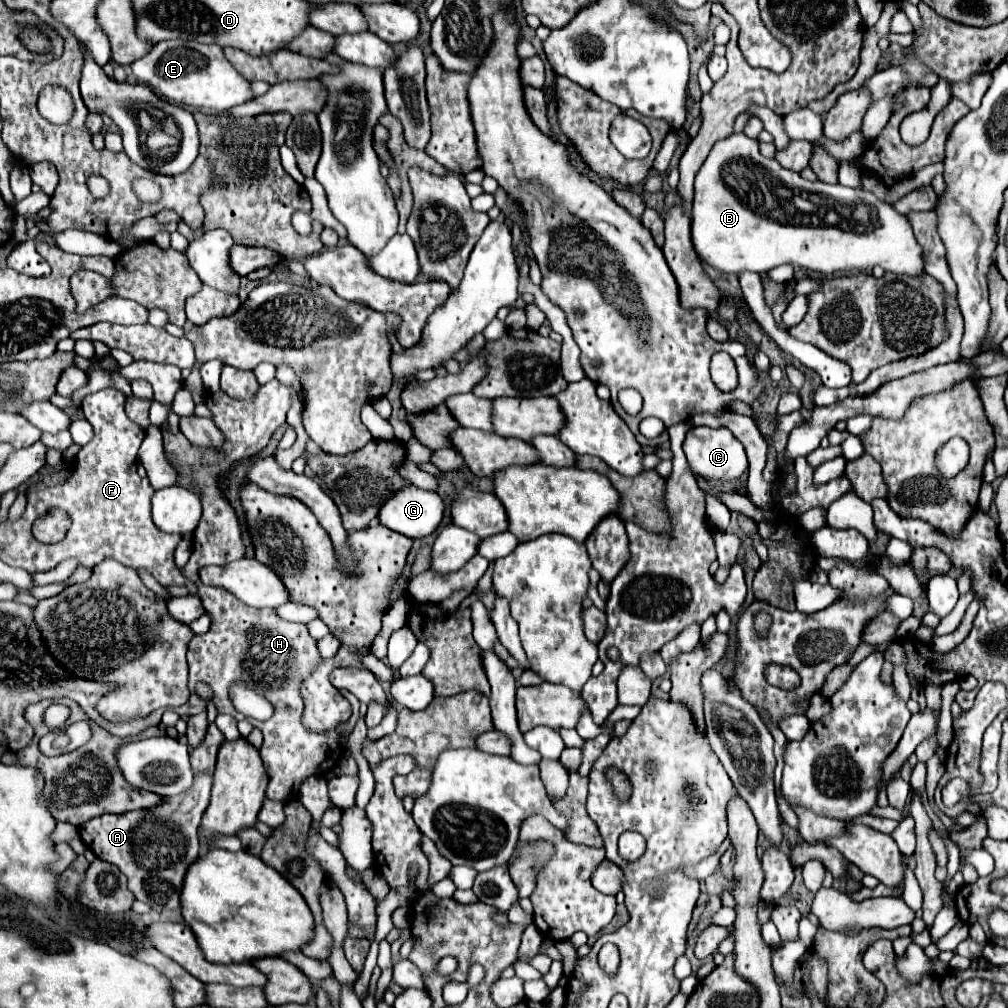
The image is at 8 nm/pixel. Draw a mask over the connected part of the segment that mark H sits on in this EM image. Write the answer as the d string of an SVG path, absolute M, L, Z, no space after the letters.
M197 584L197 586L199 586L199 596L203 598L203 606L205 606L207 614L211 616L211 628L205 634L197 634L189 642L187 662L189 662L191 698L189 698L187 704L177 708L177 714L191 716L191 714L199 714L207 708L207 702L195 692L195 686L199 682L205 682L211 690L215 690L217 710L221 714L231 714L235 720L243 720L245 716L237 714L237 710L233 708L233 704L229 700L229 684L233 680L241 680L249 688L263 694L269 702L273 702L275 714L267 722L257 722L257 720L251 720L251 722L253 722L253 726L257 726L263 732L263 746L261 746L259 752L261 752L263 764L265 764L265 768L271 776L269 786L267 786L267 798L277 800L277 802L289 802L297 796L297 792L299 792L299 788L301 788L301 784L307 776L331 770L335 766L335 762L339 760L339 754L341 754L337 728L331 728L325 734L325 732L313 732L307 726L303 726L303 700L299 696L299 682L301 682L303 676L309 674L311 666L321 660L317 646L315 646L315 638L309 636L305 624L285 622L285 620L277 618L277 614L271 608L251 608L251 606L243 604L239 598L231 596L229 592L223 592L223 588L203 588L203 584Z

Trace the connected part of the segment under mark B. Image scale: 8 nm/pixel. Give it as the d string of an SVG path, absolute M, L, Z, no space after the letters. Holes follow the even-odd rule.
M731 134L729 138L723 138L719 140L711 154L707 156L707 160L703 162L701 170L697 172L695 176L695 198L693 198L693 210L691 210L691 242L695 246L695 252L697 256L709 264L711 268L719 270L719 272L725 272L725 274L735 274L739 276L741 272L757 272L757 274L763 274L779 264L795 264L799 268L807 268L807 270L813 270L813 272L821 272L821 274L833 274L833 272L849 272L849 270L871 270L873 266L881 266L883 270L887 272L895 272L895 274L909 274L909 276L915 276L915 274L923 274L923 258L921 258L921 248L913 236L913 230L911 230L911 224L909 220L903 216L903 214L897 214L893 210L893 206L889 204L883 204L879 202L871 192L859 192L855 188L845 188L841 184L825 184L825 182L809 182L809 180L803 180L799 174L791 172L791 170L785 170L777 160L769 160L765 156L761 156L759 152L759 144L757 140L753 138L747 138L745 134ZM797 194L803 194L803 212L799 212L797 206L789 204Z

